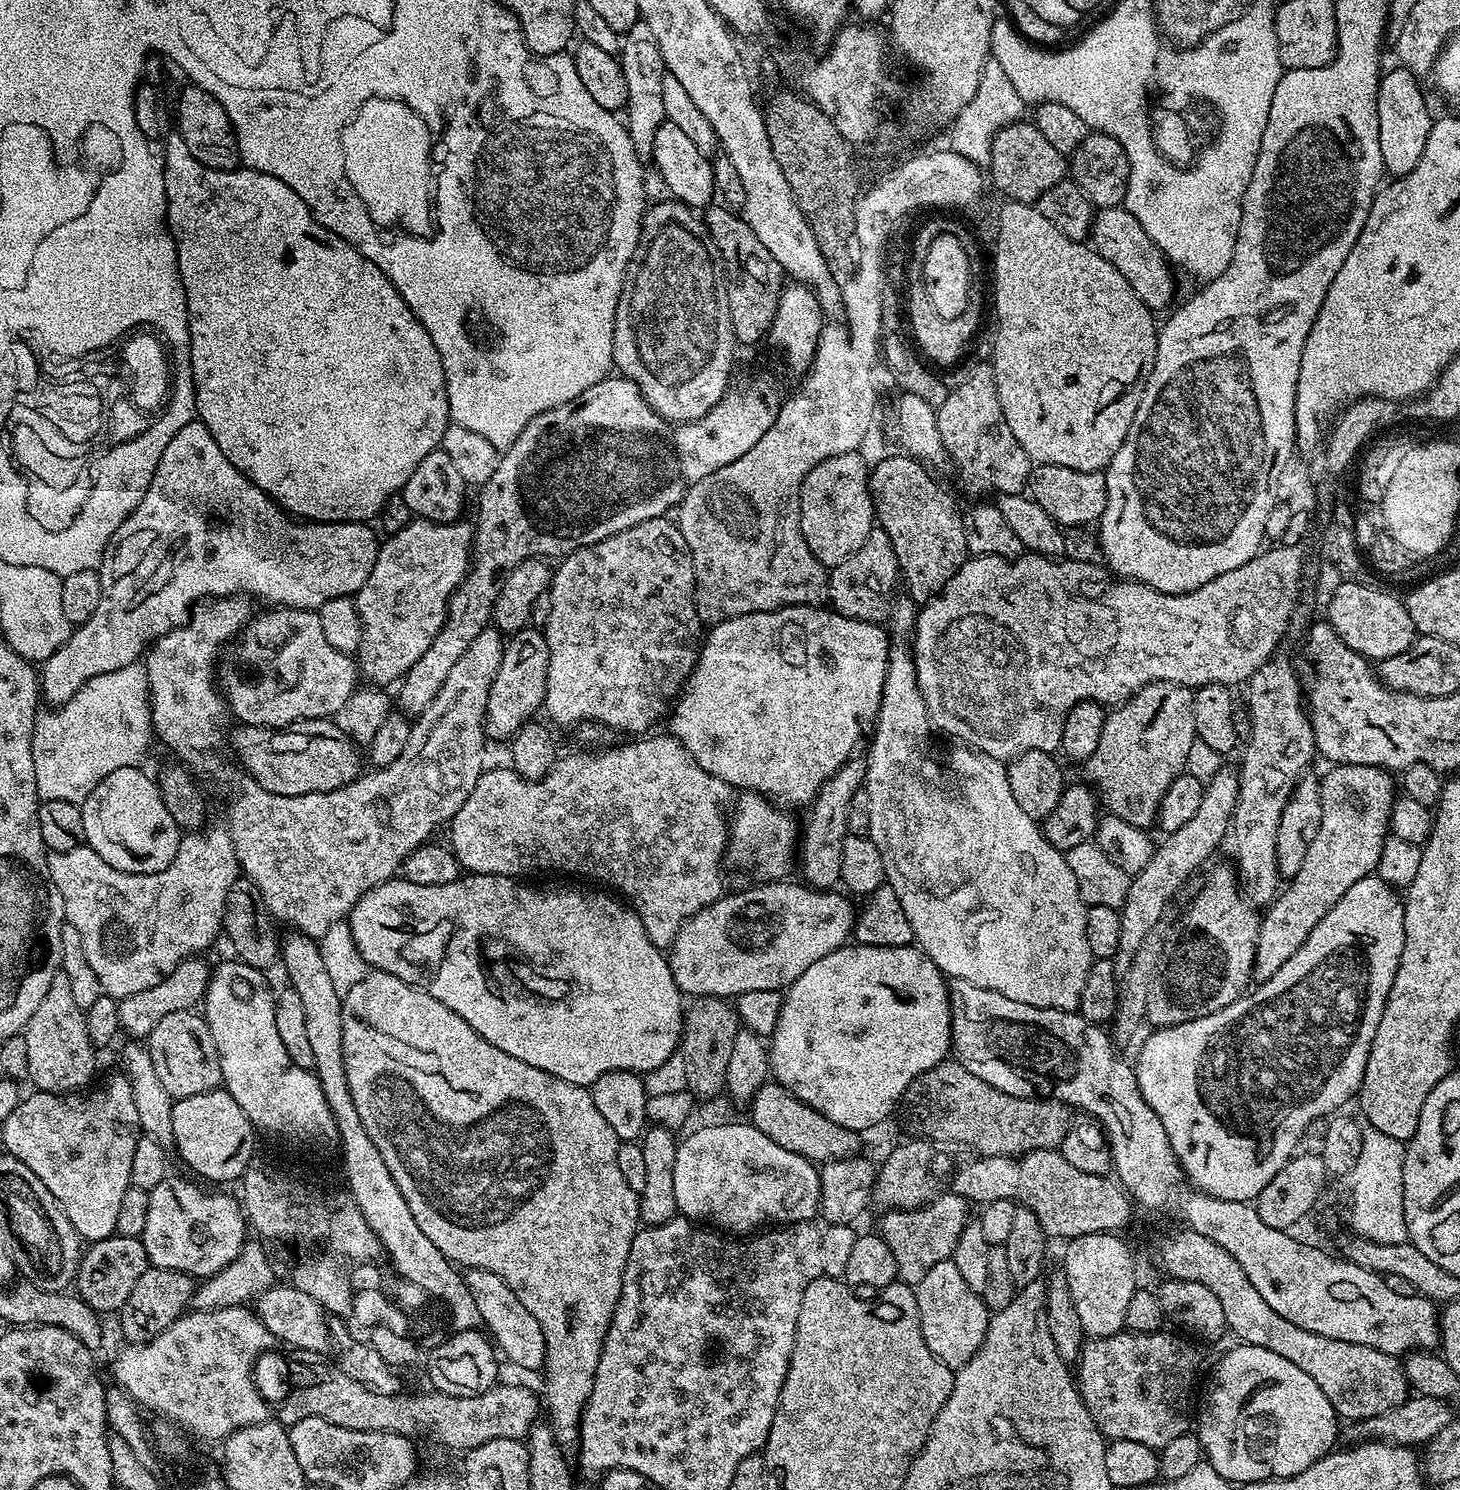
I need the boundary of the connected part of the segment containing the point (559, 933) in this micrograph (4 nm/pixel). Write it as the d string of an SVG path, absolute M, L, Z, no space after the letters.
M468 874L454 882L446 882L446 886L418 886L403 878L393 878L362 894L362 898L358 898L348 913L346 923L350 926L356 949L358 954L362 954L365 965L377 972L394 974L402 978L402 982L410 982L414 987L438 998L438 1002L442 1002L442 1006L450 1006L458 1018L466 1018L466 1022L470 1022L470 1026L478 1030L478 1034L482 1034L490 1046L506 1050L510 1058L518 1058L518 1062L526 1062L526 1066L538 1066L538 1070L546 1070L546 1074L554 1074L554 1078L585 1086L592 1085L607 1072L650 1073L662 1066L662 1062L677 1055L680 1034L684 1030L686 1004L680 988L674 982L674 976L670 974L668 957L650 942L646 926L642 926L642 918L638 918L636 911L627 903L607 891L595 892L592 888L579 888L576 885L579 883L568 883L572 884L548 884L545 888L531 888L528 882L510 876Z

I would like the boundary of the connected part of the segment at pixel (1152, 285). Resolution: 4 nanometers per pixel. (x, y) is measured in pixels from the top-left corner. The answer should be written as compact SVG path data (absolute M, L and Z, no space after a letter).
M1127 208L1099 209L1092 217L1090 244L1098 254L1102 254L1102 258L1106 258L1106 262L1110 262L1110 266L1114 266L1114 270L1118 270L1118 274L1122 274L1122 278L1126 278L1126 282L1130 282L1134 294L1142 298L1147 308L1159 310L1171 302L1173 269L1158 246L1150 242L1138 218L1134 218L1134 214L1130 214Z

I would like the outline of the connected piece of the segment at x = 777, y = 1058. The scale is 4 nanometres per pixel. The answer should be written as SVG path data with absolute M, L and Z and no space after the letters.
M856 944L834 950L826 954L826 958L818 958L818 962L814 962L814 966L810 966L799 976L783 997L780 1017L770 1037L770 1072L775 1083L781 1084L787 1092L791 1092L823 1116L830 1118L830 1122L848 1128L854 1133L863 1133L863 1128L878 1123L888 1111L891 1113L899 1105L903 1092L909 1088L910 1082L914 1082L916 1076L921 1076L926 1070L945 1063L952 1047L952 1007L948 1001L948 986L949 981L939 966L916 946L903 948Z

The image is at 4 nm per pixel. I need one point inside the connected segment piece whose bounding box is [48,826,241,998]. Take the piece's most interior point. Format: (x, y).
(135, 931)

